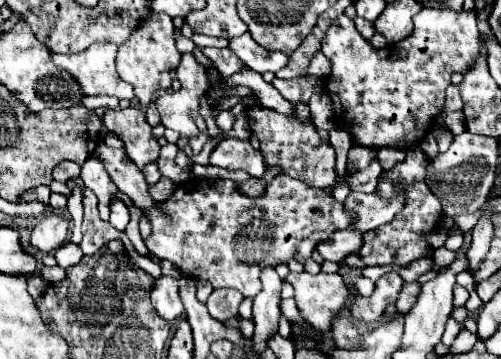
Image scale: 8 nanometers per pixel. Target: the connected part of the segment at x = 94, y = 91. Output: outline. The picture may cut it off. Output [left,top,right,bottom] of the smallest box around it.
[53,43,133,99]

